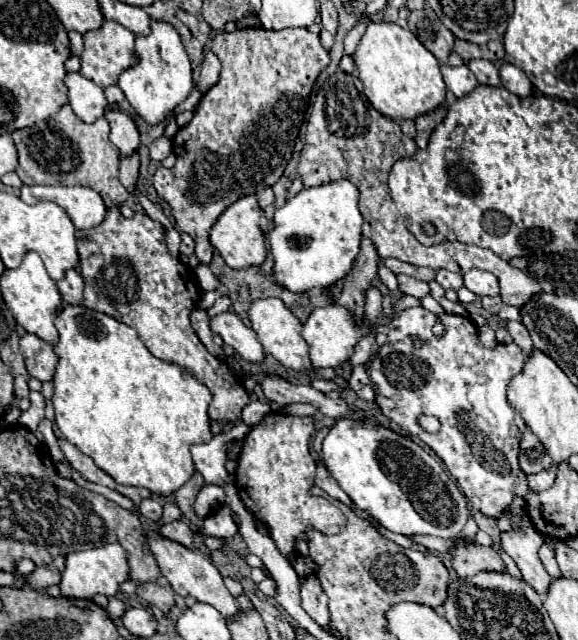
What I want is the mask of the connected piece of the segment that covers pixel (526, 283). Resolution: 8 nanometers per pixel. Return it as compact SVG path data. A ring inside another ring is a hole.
M337 71L331 75L317 93L317 101L309 115L305 147L297 165L297 173L305 187L317 187L323 183L347 179L359 189L359 211L363 215L363 237L375 243L375 249L381 259L395 257L399 261L431 267L431 269L449 269L455 273L467 273L469 269L483 269L493 273L501 285L503 303L513 307L523 307L529 299L543 293L543 287L527 277L521 269L511 267L507 261L497 257L493 251L465 245L459 241L443 241L439 245L425 247L421 245L399 219L393 199L389 197L387 175L397 159L413 157L417 145L413 139L405 137L399 129L399 123L381 115L365 97L363 83L355 75Z

